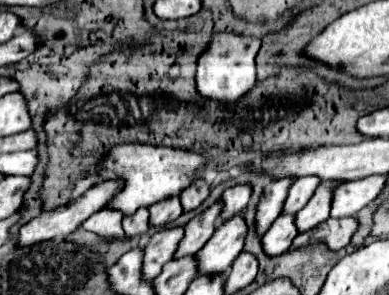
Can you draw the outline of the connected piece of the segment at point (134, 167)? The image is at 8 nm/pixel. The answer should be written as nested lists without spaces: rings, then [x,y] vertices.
[[[126,144],[126,146],[116,146],[116,150],[110,152],[110,158],[102,162],[104,170],[94,178],[94,184],[106,178],[124,178],[126,180],[124,190],[116,194],[108,206],[122,210],[124,214],[132,214],[142,206],[150,206],[168,196],[180,194],[186,186],[190,186],[194,178],[198,178],[196,170],[202,168],[204,164],[206,160],[200,154],[190,154],[186,150],[158,148],[158,146],[146,146],[146,144]]]

